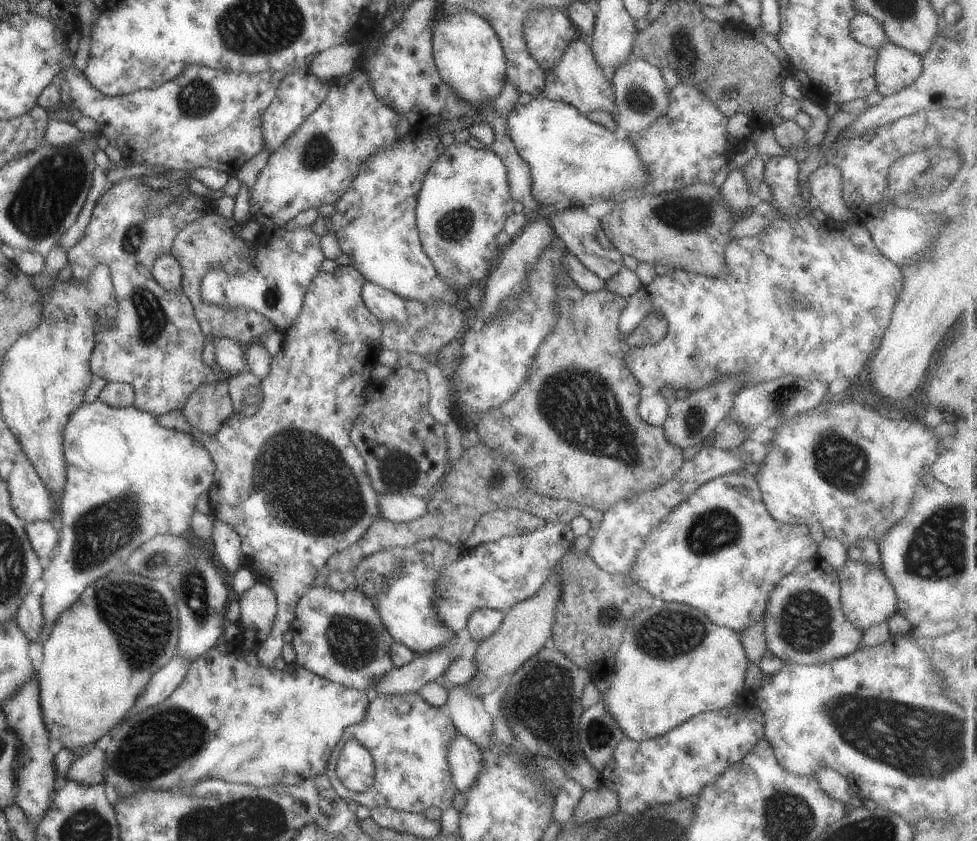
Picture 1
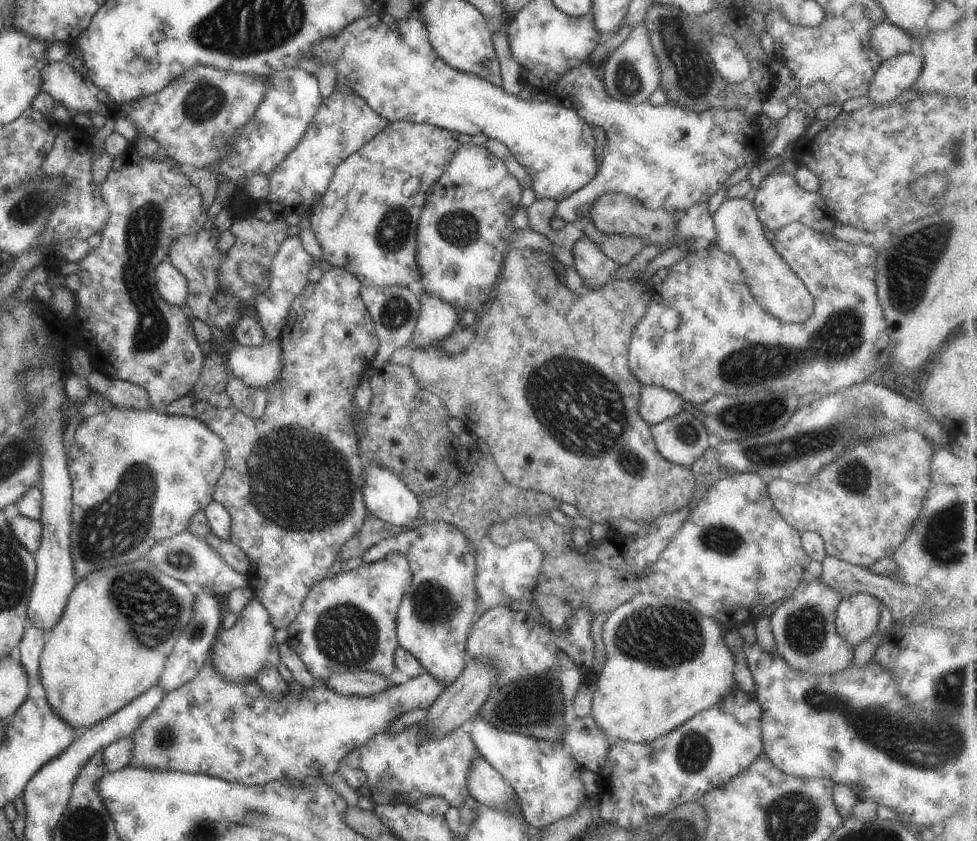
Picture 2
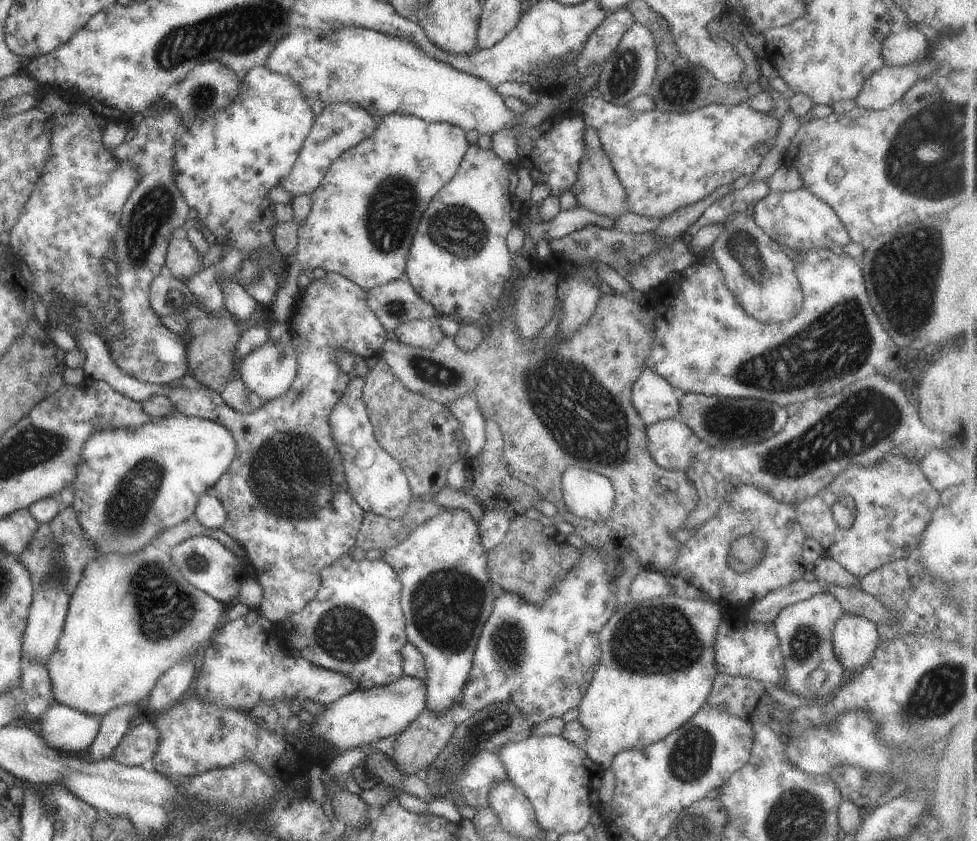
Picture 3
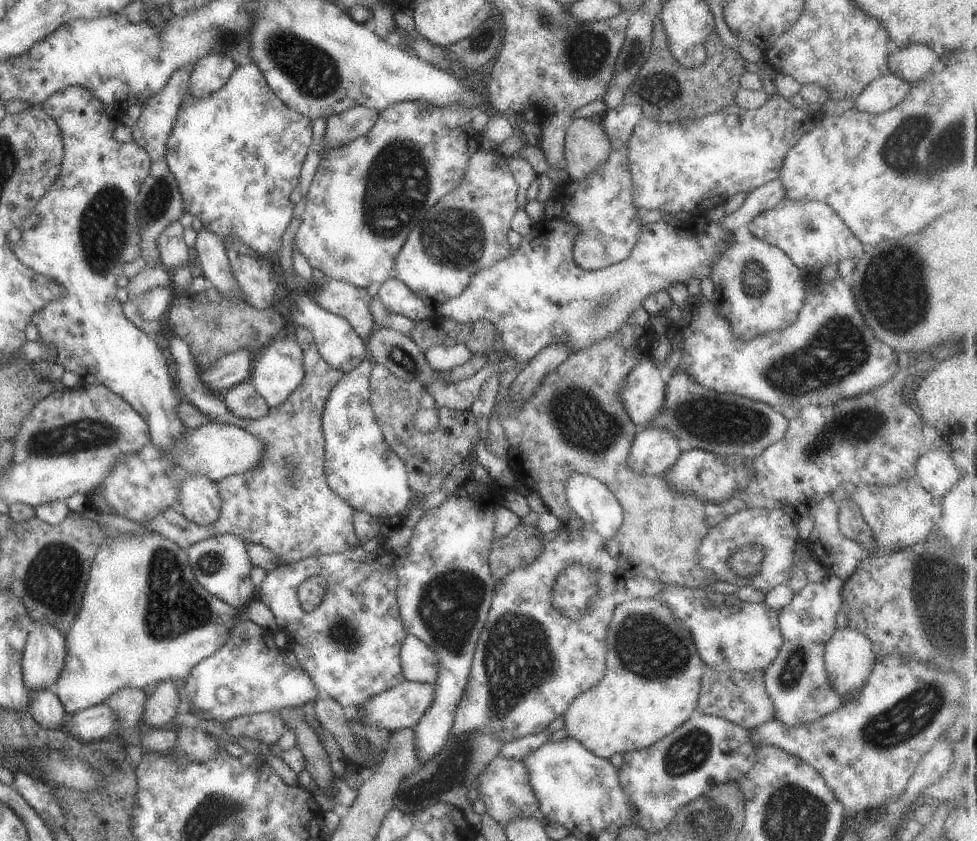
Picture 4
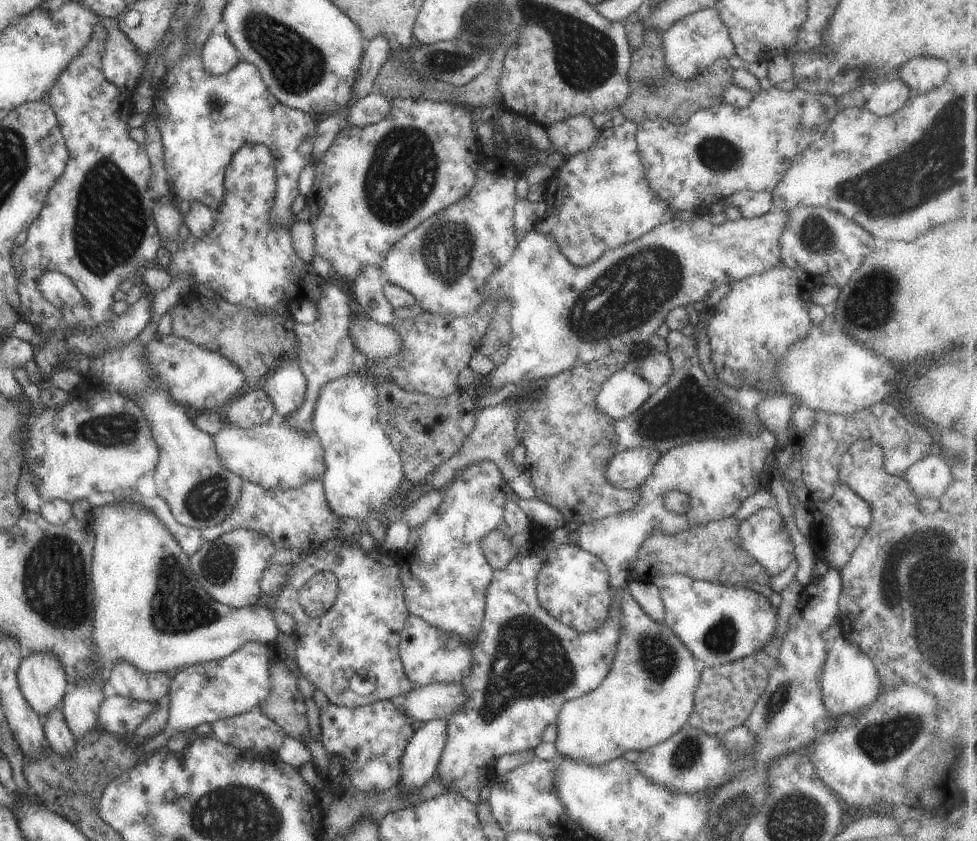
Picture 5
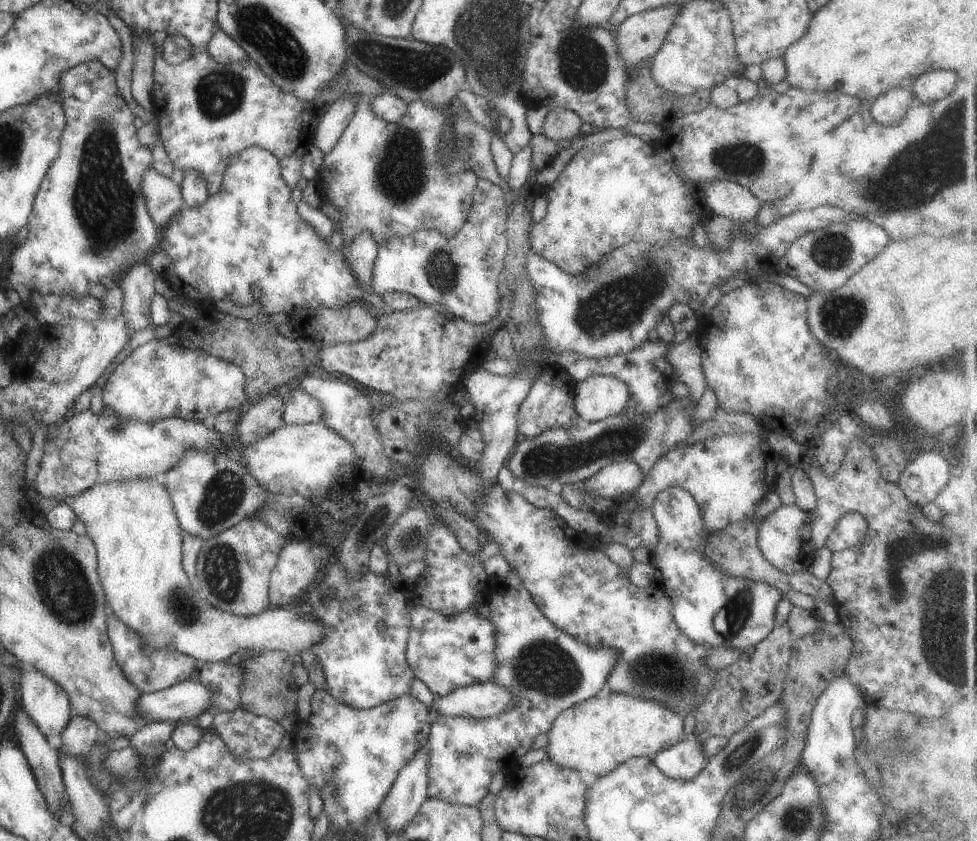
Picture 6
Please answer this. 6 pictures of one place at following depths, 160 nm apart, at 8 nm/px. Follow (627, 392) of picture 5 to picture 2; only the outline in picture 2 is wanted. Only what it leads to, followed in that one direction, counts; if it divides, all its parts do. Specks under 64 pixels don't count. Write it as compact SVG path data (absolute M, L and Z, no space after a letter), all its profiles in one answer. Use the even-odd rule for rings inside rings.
M643 385L639 392L636 408L639 417L651 426L689 406L673 392L657 388L657 386Z

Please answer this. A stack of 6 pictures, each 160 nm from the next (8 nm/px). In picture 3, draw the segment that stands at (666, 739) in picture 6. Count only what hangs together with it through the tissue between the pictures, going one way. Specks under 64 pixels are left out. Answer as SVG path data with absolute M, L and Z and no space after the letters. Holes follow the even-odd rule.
M668 595L630 601L615 610L597 632L599 663L577 704L577 722L585 732L583 753L602 770L620 751L640 750L663 739L691 719L703 706L717 674L713 661L715 630L721 614L718 604Z

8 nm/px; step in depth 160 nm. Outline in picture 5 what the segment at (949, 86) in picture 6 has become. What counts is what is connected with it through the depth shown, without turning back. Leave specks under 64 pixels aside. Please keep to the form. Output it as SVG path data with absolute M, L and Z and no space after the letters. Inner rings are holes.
M913 56L897 70L897 76L911 92L929 92L936 88L949 72L950 62Z

